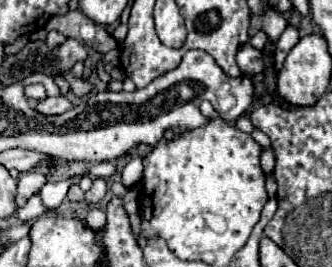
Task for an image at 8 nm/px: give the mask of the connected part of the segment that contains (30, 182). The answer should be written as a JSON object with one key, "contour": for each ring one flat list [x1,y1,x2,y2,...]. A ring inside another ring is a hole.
{"contour":[[25,172,17,180,17,206,23,206,27,198,37,194,47,182,47,176,43,172]]}

